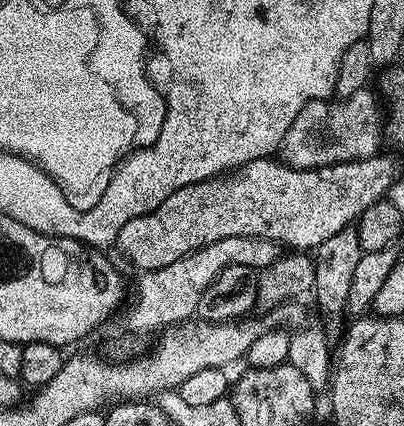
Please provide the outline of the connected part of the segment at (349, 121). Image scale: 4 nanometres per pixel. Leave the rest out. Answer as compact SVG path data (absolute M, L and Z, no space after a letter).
M370 88L339 100L311 101L300 111L297 119L293 119L289 131L285 133L281 160L294 169L320 169L337 163L364 161L376 156L380 152L379 144L384 144L384 120L380 98Z

